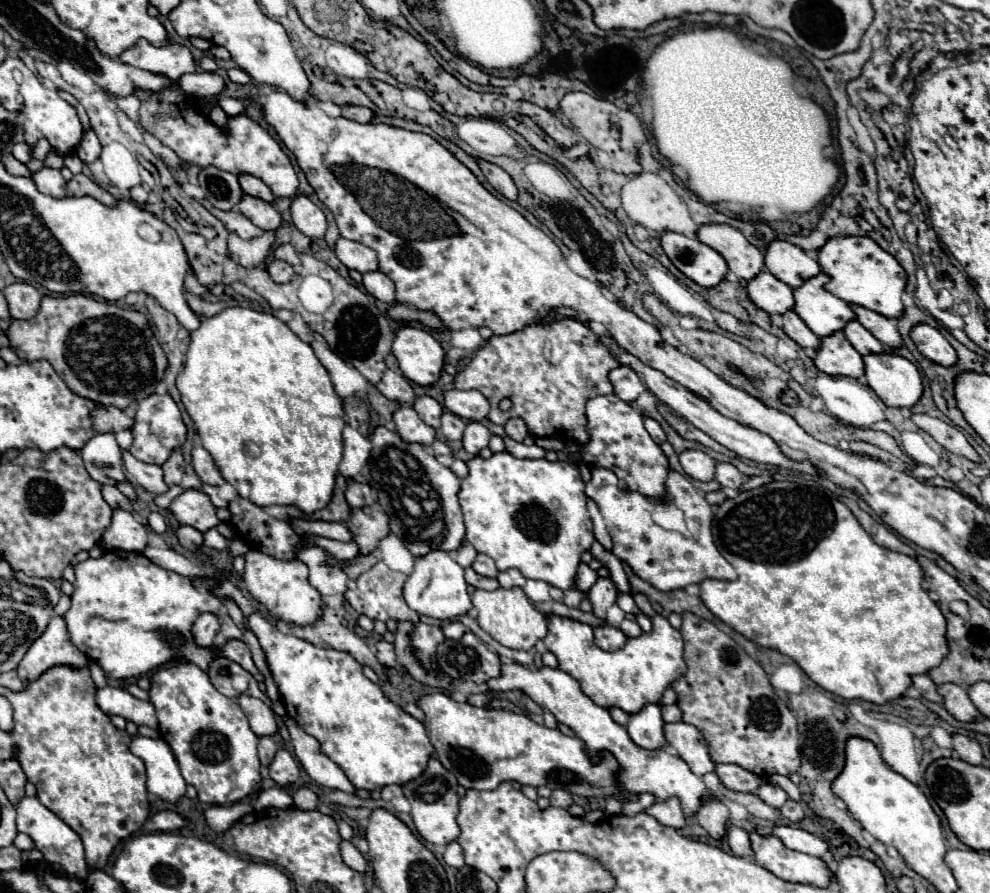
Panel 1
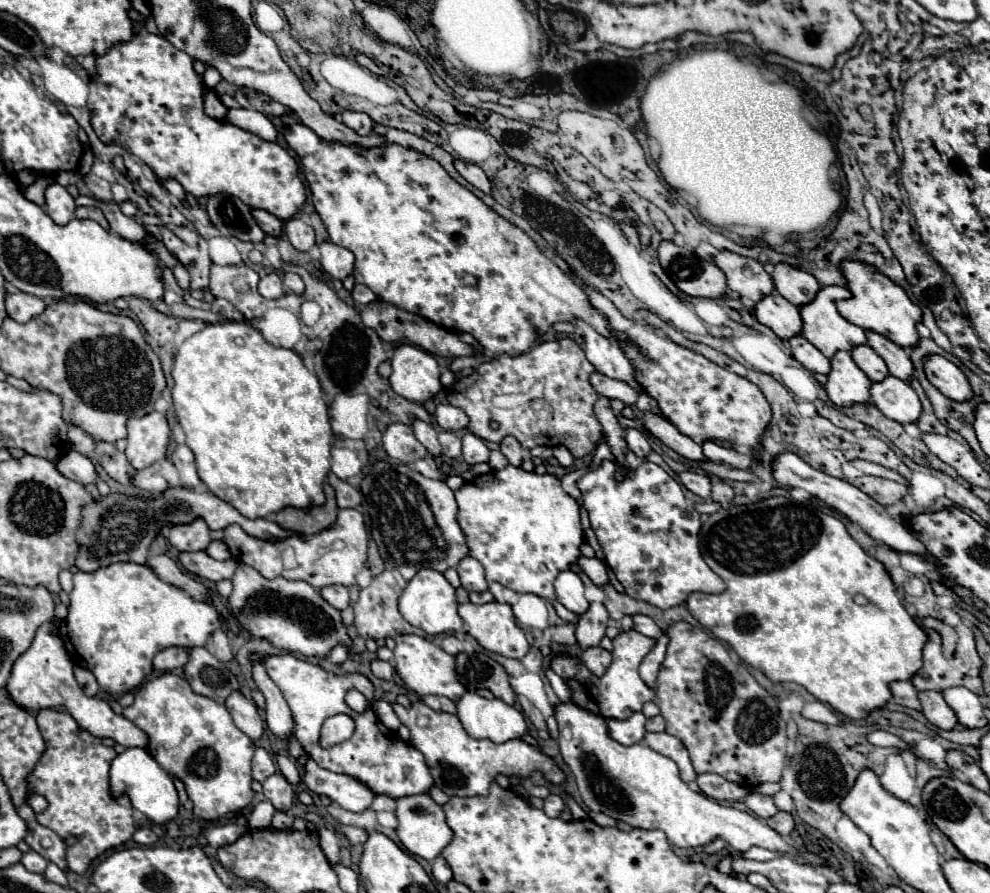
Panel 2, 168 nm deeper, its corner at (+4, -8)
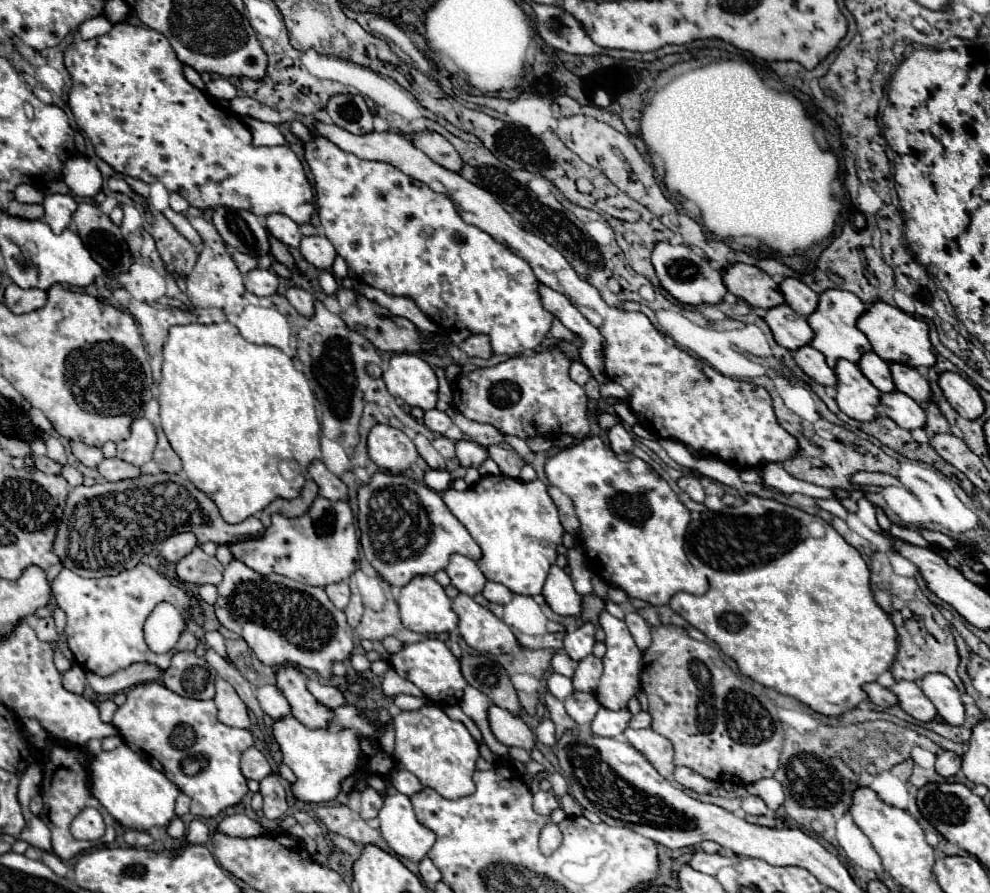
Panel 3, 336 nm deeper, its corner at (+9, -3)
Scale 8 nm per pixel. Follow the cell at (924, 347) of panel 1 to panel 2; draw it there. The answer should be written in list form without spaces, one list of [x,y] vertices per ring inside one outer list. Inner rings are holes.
[[[928,356],[924,360],[924,368],[926,368],[928,380],[944,396],[948,396],[950,400],[954,400],[954,402],[966,402],[966,400],[974,398],[974,392],[972,392],[972,388],[968,384],[968,378],[950,360],[946,360],[942,356]]]

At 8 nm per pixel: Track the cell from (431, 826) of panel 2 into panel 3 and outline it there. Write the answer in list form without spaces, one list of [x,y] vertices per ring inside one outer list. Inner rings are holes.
[[[403,793],[387,795],[385,805],[379,811],[381,835],[387,839],[389,847],[411,861],[421,861],[435,843],[435,833],[419,823],[413,811],[411,797]]]

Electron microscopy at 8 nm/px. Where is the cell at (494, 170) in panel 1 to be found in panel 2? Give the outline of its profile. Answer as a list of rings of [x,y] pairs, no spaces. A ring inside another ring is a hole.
[[[454,160],[454,168],[458,170],[458,174],[470,182],[472,186],[476,186],[478,190],[490,194],[490,180],[486,178],[486,174],[482,172],[482,168],[478,168],[476,164],[470,164],[470,162],[464,162],[464,160]]]

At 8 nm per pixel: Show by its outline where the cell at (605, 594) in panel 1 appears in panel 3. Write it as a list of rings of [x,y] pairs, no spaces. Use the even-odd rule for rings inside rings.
[[[585,621],[581,627],[575,627],[573,631],[569,631],[565,635],[565,641],[563,641],[563,649],[565,653],[579,661],[583,657],[587,657],[591,651],[593,651],[593,645],[595,645],[595,625]]]

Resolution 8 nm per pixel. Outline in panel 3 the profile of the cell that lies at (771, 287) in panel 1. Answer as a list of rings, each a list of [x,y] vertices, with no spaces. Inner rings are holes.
[[[787,303],[771,307],[765,311],[765,323],[771,327],[775,341],[785,349],[799,349],[813,339],[813,331],[807,319],[795,313]]]

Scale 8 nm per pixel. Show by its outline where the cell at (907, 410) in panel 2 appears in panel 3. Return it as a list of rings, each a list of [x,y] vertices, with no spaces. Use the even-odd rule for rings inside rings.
[[[901,391],[881,393],[881,411],[883,415],[891,417],[903,429],[915,429],[925,425],[925,411],[923,407]]]

